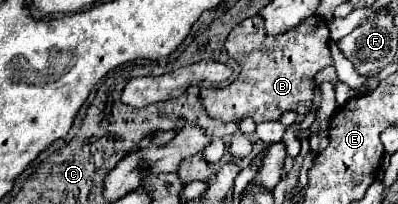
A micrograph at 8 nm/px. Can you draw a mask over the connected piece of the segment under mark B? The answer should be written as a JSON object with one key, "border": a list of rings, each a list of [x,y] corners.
{"border":[[[261,16],[247,18],[227,36],[225,48],[229,56],[243,66],[243,72],[225,88],[201,90],[201,102],[211,118],[221,122],[241,122],[243,118],[253,118],[255,124],[261,124],[267,120],[281,120],[283,112],[289,110],[299,116],[311,112],[313,92],[317,88],[315,74],[333,66],[327,22],[321,16],[313,16],[301,26],[279,36],[269,36],[263,22],[265,20]]]}

